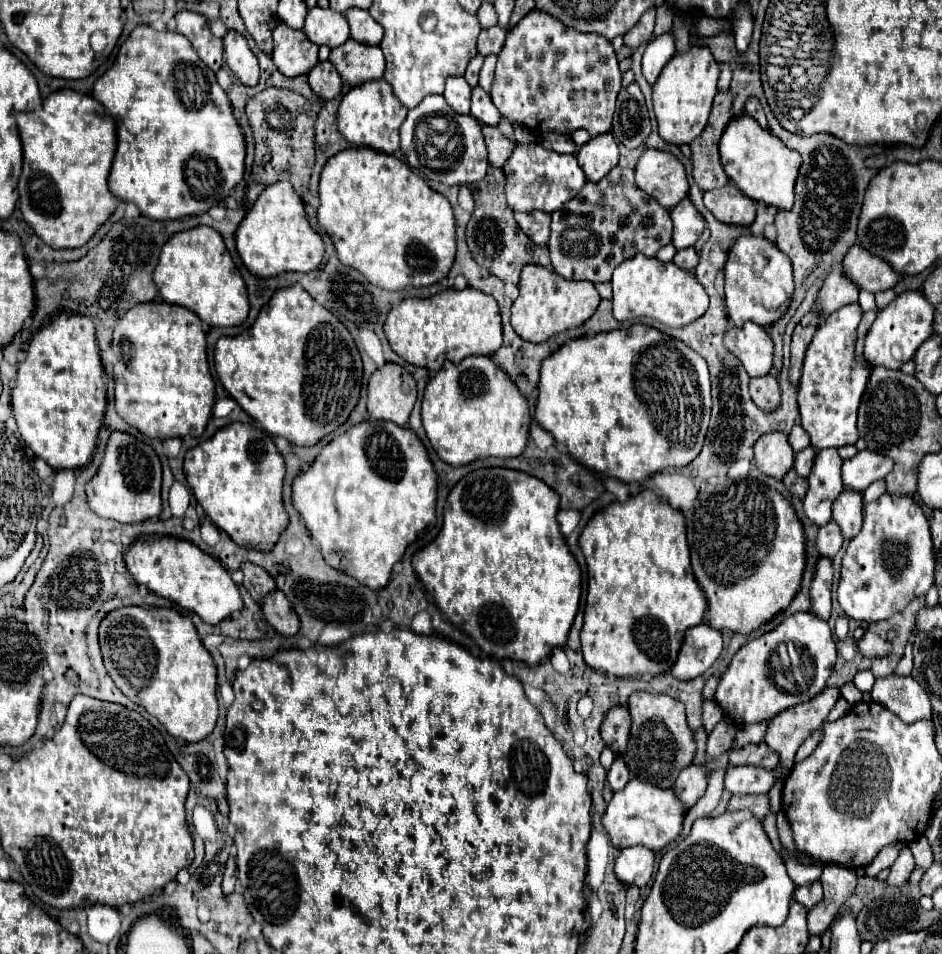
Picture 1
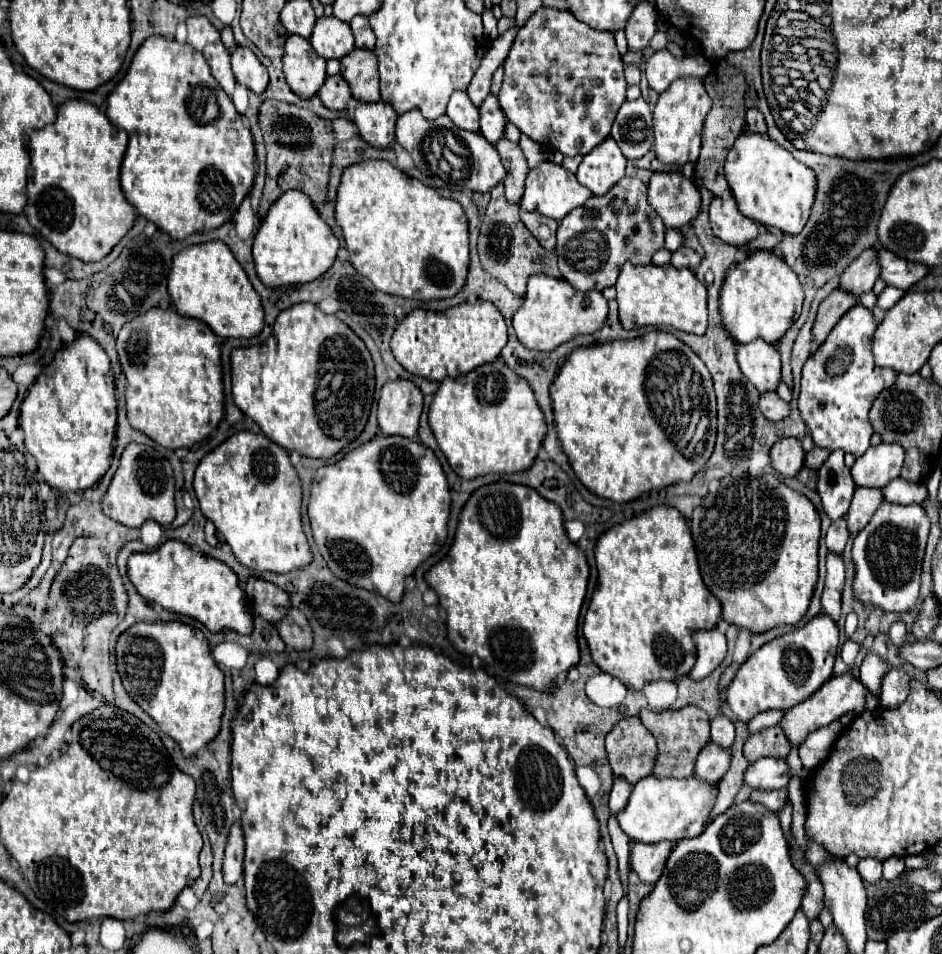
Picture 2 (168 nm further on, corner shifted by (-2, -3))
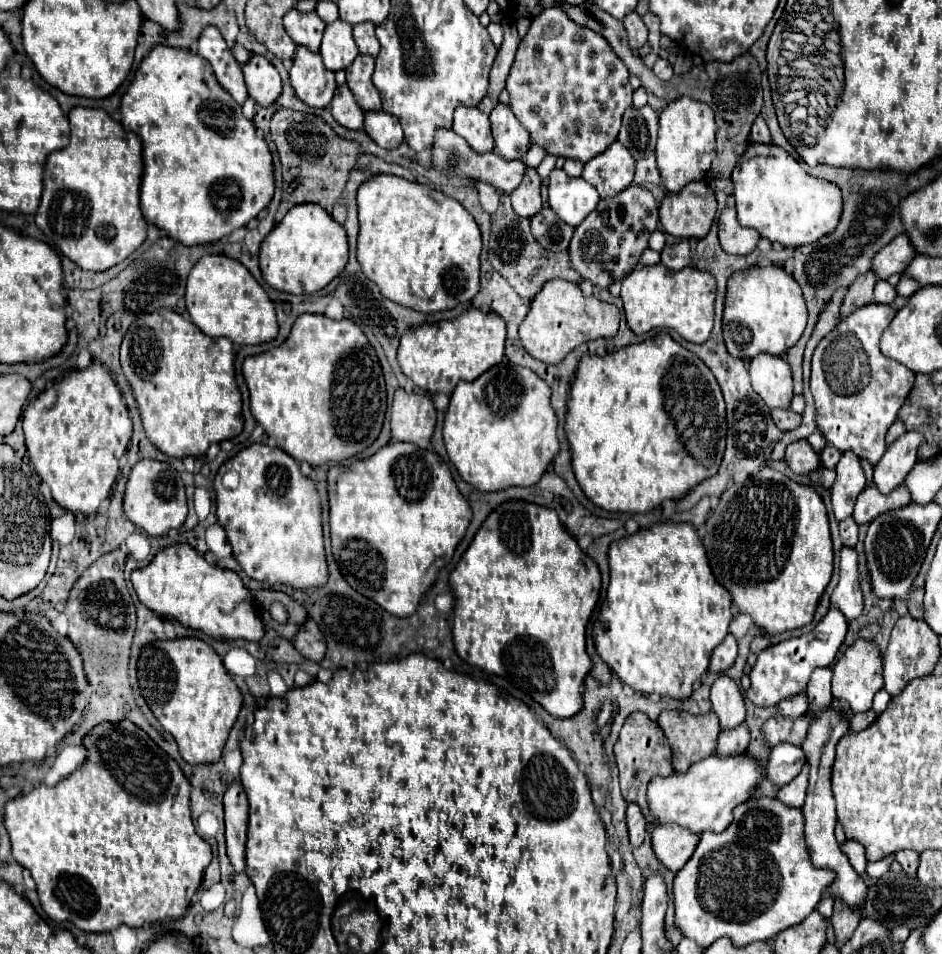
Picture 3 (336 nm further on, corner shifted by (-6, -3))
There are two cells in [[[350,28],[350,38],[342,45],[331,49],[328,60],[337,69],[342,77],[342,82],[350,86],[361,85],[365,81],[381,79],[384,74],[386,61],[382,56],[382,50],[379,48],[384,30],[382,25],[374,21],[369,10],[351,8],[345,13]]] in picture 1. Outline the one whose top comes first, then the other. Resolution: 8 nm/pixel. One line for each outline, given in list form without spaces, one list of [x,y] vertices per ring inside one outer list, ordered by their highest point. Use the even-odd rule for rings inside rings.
[[[351,8],[345,13],[350,28],[350,38],[366,45],[380,45],[384,37],[382,25],[374,21],[369,10]]]
[[[353,38],[331,49],[328,60],[341,75],[342,82],[350,86],[381,79],[386,66],[378,45],[362,44]]]

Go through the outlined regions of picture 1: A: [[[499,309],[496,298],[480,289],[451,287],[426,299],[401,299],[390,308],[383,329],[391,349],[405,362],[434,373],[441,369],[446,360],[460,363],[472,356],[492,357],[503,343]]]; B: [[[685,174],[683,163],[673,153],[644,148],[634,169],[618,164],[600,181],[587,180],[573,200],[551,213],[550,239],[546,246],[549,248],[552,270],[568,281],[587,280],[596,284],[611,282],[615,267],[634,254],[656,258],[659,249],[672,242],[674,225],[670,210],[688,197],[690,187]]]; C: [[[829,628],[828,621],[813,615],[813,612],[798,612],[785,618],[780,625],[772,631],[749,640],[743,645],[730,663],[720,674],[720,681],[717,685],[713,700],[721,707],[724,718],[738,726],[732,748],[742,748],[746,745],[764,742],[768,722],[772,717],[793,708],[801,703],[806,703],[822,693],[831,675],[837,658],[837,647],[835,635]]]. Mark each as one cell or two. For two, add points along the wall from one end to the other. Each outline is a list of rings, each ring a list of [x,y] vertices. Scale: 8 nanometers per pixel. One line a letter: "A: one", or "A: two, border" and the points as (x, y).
A: one
B: two, border (634, 169), (633, 176), (636, 184), (669, 210)
C: two, border (767, 722), (762, 720), (760, 722), (743, 724), (739, 727)

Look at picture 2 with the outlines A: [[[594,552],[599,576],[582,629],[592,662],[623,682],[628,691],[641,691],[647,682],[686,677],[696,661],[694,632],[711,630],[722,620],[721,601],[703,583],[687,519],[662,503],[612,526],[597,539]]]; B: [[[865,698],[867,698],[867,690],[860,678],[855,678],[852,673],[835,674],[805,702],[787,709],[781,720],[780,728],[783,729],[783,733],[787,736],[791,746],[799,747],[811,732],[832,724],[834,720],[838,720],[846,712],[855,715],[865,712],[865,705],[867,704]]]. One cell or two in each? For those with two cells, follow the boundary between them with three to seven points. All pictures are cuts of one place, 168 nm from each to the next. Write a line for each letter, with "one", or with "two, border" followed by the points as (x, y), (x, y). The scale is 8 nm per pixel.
A: one
B: one

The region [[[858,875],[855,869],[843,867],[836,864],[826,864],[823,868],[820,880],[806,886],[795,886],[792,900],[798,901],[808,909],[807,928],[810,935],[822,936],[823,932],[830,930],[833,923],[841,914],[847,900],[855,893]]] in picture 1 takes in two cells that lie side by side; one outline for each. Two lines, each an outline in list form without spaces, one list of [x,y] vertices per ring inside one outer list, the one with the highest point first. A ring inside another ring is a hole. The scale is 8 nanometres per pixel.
[[[826,864],[820,876],[824,896],[822,901],[815,905],[815,907],[808,910],[807,913],[807,928],[810,935],[822,936],[823,932],[830,930],[833,923],[841,914],[841,909],[844,907],[847,900],[855,893],[855,886],[857,885],[858,875],[855,869],[850,867],[843,867],[836,864]]]
[[[817,880],[817,882],[813,882],[806,886],[795,886],[792,900],[798,901],[801,905],[803,905],[803,907],[805,907],[805,909],[810,910],[822,901],[823,896],[824,891],[822,883],[820,880]]]

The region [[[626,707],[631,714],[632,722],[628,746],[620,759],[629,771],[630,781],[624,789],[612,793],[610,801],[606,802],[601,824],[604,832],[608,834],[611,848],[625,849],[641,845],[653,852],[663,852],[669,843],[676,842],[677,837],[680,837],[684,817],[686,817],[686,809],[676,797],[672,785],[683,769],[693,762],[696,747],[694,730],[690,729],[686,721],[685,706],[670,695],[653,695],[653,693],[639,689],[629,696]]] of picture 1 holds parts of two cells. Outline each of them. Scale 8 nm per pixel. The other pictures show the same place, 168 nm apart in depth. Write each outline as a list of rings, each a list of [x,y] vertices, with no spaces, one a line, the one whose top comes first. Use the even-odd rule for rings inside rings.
[[[642,689],[633,692],[627,703],[631,714],[628,746],[620,759],[625,763],[630,778],[649,782],[658,789],[670,789],[683,769],[692,764],[696,741],[694,730],[686,721],[686,709],[670,695],[653,695]]]
[[[630,778],[621,791],[612,793],[601,818],[604,832],[608,834],[611,848],[625,849],[641,845],[653,852],[663,852],[669,843],[680,837],[686,809],[673,789],[658,789],[649,782]]]

